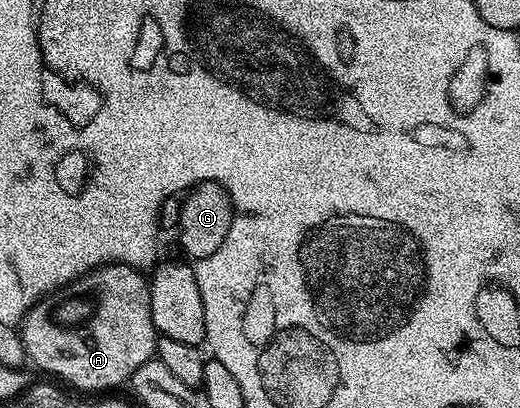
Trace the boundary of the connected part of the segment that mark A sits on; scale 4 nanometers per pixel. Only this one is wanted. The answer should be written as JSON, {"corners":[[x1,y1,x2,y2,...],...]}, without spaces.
{"corners":[[103,264,101,268,96,268,92,272,87,272,78,280,64,285,62,288,49,291,47,296,41,296,32,309,24,315,18,331,20,341,24,343,24,355,29,361,33,360,38,367,44,372,49,372,52,376,57,376,60,380,65,380,68,384,73,384,76,388,116,388,119,384,127,385,132,379,134,370,142,366,146,361,153,359,156,355,156,342,158,333,152,315,150,314,150,290,148,289,149,281,145,273,139,268,132,268,129,264]]}

